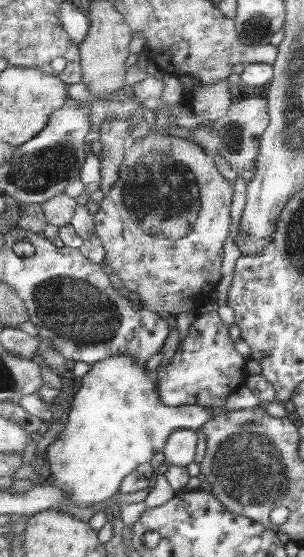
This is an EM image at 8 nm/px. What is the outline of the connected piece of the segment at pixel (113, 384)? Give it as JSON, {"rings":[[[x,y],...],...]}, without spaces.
{"rings":[[[116,355],[109,356],[107,359],[99,360],[98,363],[94,363],[92,370],[82,378],[82,386],[74,394],[73,405],[69,411],[69,418],[63,431],[60,431],[56,440],[48,446],[46,450],[46,471],[45,478],[48,480],[48,483],[56,484],[61,489],[64,489],[70,496],[70,500],[74,502],[74,506],[79,506],[79,508],[88,508],[88,506],[93,506],[95,503],[109,501],[116,493],[120,492],[121,484],[124,482],[124,479],[129,474],[132,474],[136,468],[141,464],[149,463],[158,452],[164,452],[168,439],[174,431],[179,431],[180,429],[188,430],[199,430],[210,420],[212,417],[218,415],[212,415],[208,413],[208,410],[192,410],[187,406],[168,406],[164,404],[162,397],[160,396],[159,386],[157,382],[152,380],[150,377],[150,372],[146,370],[144,364],[140,364],[136,359],[133,359],[130,355]]]}

